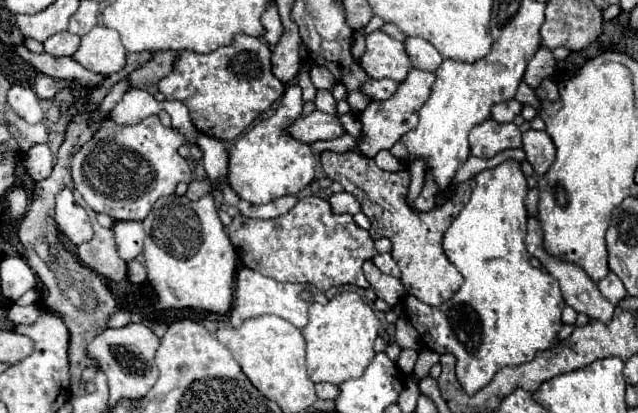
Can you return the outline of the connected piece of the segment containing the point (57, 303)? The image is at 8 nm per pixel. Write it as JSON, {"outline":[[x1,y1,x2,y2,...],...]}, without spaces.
{"outline":[[143,51,143,53,129,53,127,55,127,65,123,71,107,75,107,79,93,91,87,91,87,105,81,113,77,113,75,109,71,109,71,123,67,127,67,135,63,145,57,151,57,161,55,167,51,171,51,175,43,181,37,183,37,191,35,197,29,205,27,215,21,219,21,223,17,225,17,235,25,247,27,253,27,263,29,267,35,271,35,275,41,279,41,283,47,287,47,309,53,311,55,315,59,315,63,319,63,323,67,325,67,329,71,331,71,345,69,345,69,364,70,364,70,392,76,393,79,381,81,381,81,373,85,367,99,367,99,363,87,355,87,345,93,341,93,337,97,337,101,331,107,329,107,321,109,317,117,311,117,303,111,295,111,291,105,287,105,283,101,281,99,275,95,275,95,271,91,271,89,267,81,265,73,253,69,253,59,237,57,237,57,227,55,227,55,195,63,189,63,187,71,187,71,169,69,163,73,159,73,155,93,137,93,133,97,131,99,123,91,123,91,119,87,119,87,111,93,111,95,107,99,107,99,103,103,101,103,95,107,95,107,91,111,91,111,87,119,81,125,79,131,71,135,71,137,67,141,67,143,63,147,63,151,59,153,53]]}

